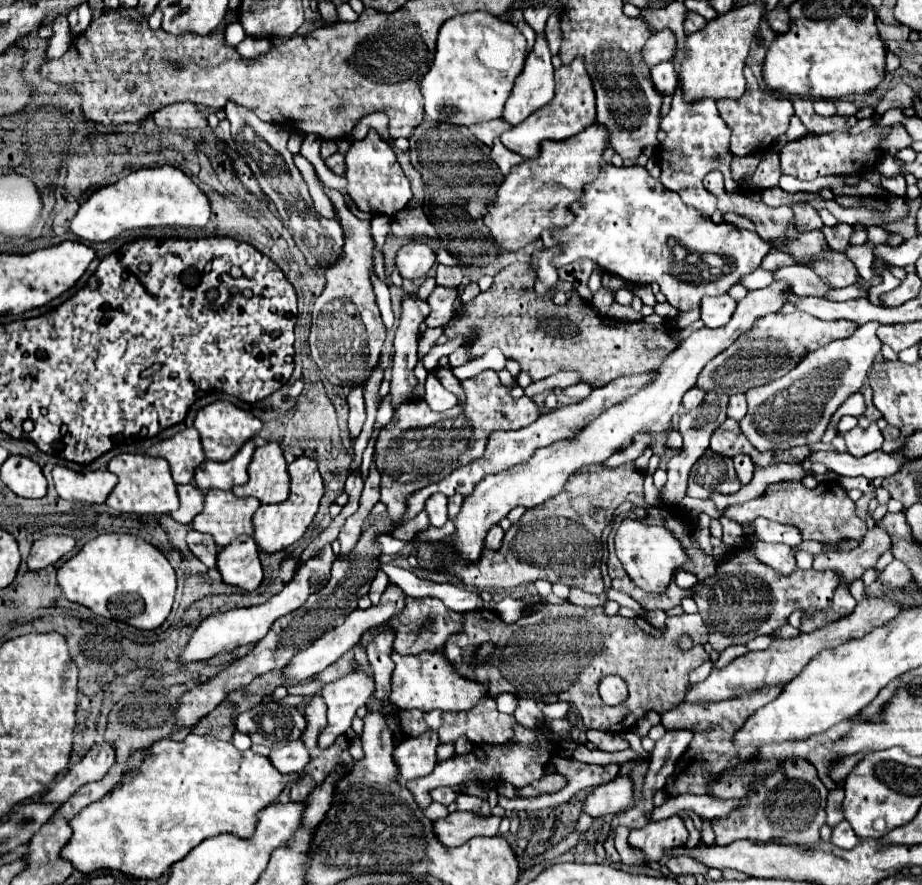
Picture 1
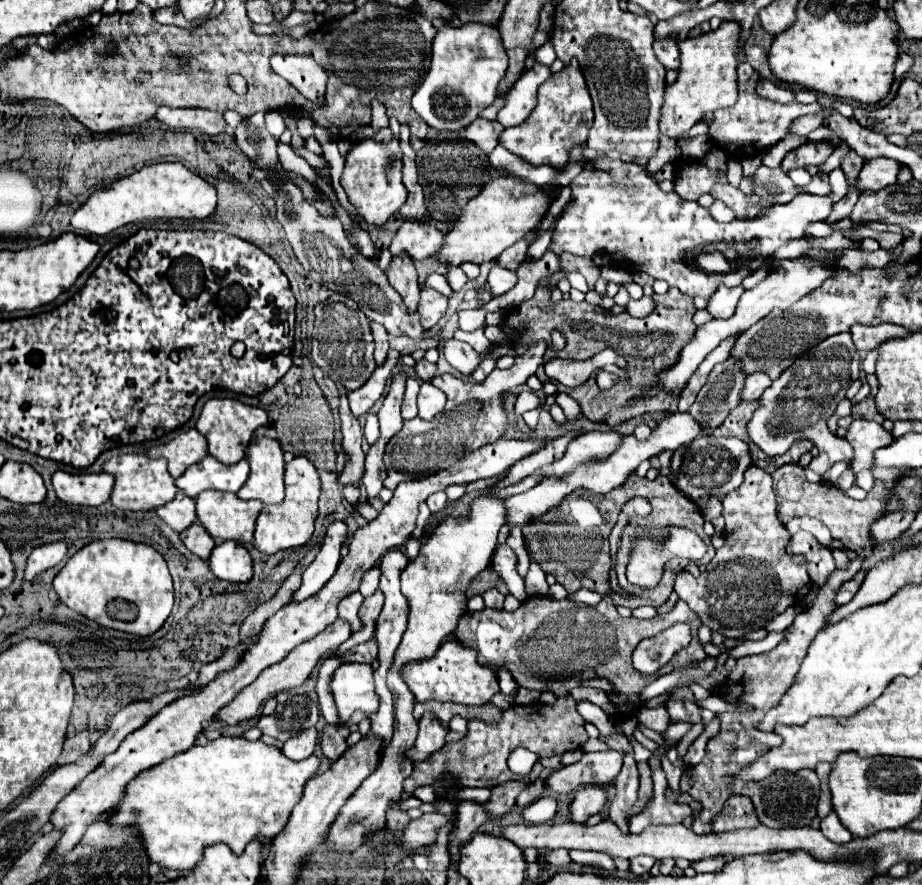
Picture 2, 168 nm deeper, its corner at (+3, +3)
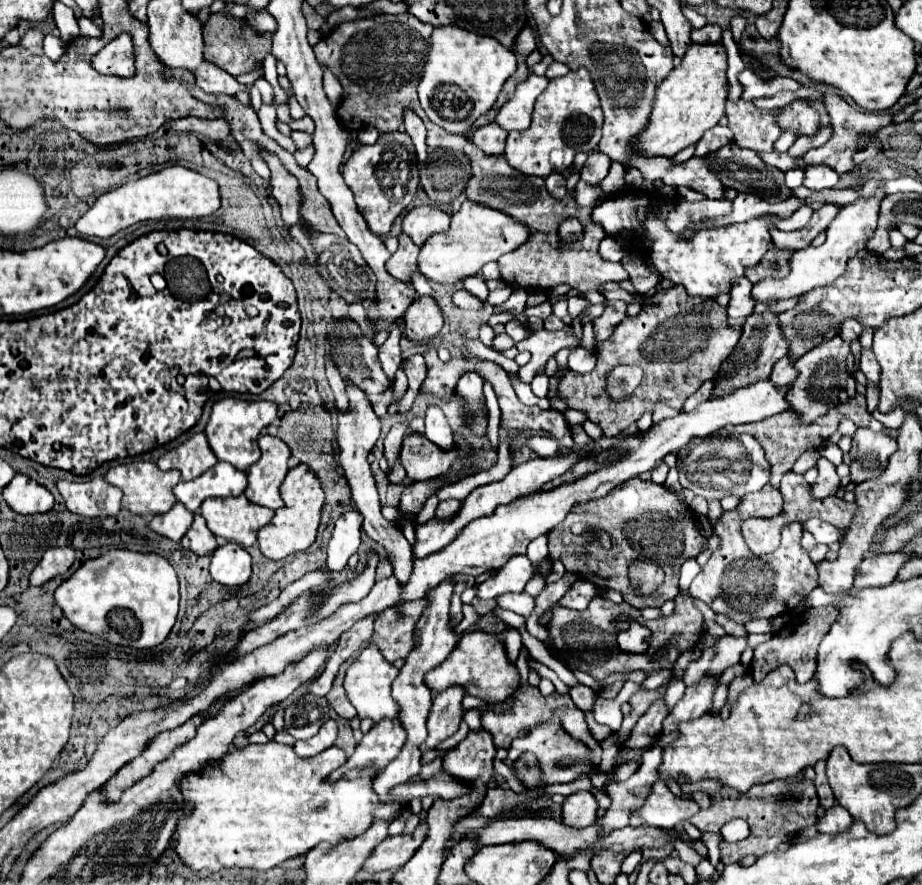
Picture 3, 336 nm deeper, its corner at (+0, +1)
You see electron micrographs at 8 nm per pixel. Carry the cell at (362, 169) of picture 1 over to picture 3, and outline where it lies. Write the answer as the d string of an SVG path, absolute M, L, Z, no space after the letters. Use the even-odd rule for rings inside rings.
M393 132L383 134L371 146L359 144L343 166L345 184L355 194L357 208L369 224L369 230L377 236L389 234L395 218L411 204L419 190L419 164L413 156L413 144L407 138L407 134Z

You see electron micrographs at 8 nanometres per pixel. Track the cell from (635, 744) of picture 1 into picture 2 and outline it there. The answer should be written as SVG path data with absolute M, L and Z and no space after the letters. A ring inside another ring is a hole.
M652 758L648 762L652 768L652 780L654 780L654 800L650 802L650 806L644 812L630 818L630 834L640 834L650 824L666 824L666 826L680 824L680 822L684 822L684 818L688 818L692 814L690 806L666 800L666 796L664 796L666 776L662 772L662 766L658 764L658 760L652 760Z

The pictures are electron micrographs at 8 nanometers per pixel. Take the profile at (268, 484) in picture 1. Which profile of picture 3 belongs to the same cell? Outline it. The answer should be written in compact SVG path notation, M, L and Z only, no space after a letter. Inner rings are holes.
M259 436L261 458L247 470L247 488L245 496L253 504L267 506L271 510L283 508L283 500L279 496L279 486L289 470L287 460L291 456L289 446L277 436Z

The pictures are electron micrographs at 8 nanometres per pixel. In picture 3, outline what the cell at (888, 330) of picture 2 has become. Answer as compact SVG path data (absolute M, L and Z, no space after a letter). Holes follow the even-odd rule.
M845 320L841 324L841 330L839 330L839 336L845 340L845 342L853 342L859 338L859 334L863 332L863 326L859 322L853 322L853 320Z

